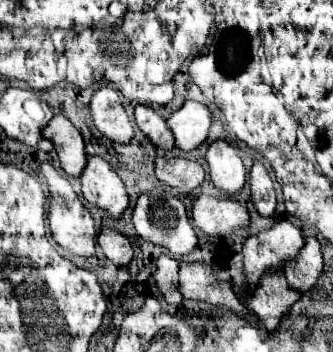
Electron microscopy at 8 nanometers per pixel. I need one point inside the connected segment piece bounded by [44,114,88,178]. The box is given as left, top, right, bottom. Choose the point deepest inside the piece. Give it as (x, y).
(67, 141)

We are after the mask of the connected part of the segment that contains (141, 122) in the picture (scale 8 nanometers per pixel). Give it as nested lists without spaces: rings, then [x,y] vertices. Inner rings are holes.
[[[138,106],[136,112],[136,124],[138,128],[146,134],[146,138],[158,146],[158,148],[164,148],[164,150],[170,150],[174,146],[174,136],[170,132],[170,128],[166,126],[166,120],[162,116],[158,116],[152,108],[146,108],[146,106]]]

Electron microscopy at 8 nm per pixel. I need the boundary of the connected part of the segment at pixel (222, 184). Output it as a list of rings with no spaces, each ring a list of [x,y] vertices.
[[[216,140],[206,152],[206,162],[210,170],[212,184],[226,196],[240,194],[246,182],[244,164],[236,148],[226,140]]]

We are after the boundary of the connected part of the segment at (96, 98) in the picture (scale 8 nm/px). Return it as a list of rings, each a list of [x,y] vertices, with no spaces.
[[[102,86],[100,90],[96,90],[92,96],[92,102],[90,102],[90,110],[94,116],[96,128],[108,140],[118,142],[118,144],[128,144],[132,140],[134,128],[120,102],[118,90],[114,90],[110,86]]]

